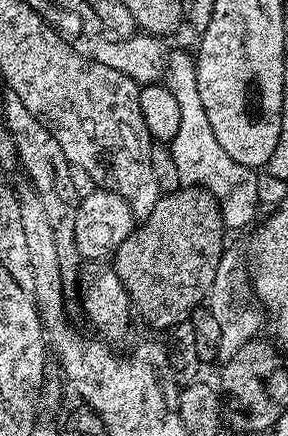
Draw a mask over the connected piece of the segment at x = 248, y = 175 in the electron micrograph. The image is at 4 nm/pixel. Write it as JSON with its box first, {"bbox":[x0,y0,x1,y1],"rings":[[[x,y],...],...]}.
{"bbox":[162,49,261,231],"rings":[[[169,49],[162,82],[178,100],[181,116],[178,134],[170,142],[174,161],[178,164],[178,175],[184,184],[201,186],[216,197],[224,217],[225,231],[247,231],[257,221],[256,206],[261,205],[256,183],[258,174],[253,167],[230,160],[222,144],[218,144],[218,136],[214,136],[214,128],[210,128],[210,120],[206,120],[206,108],[202,108],[202,100],[198,96],[195,57],[184,50]]]}

